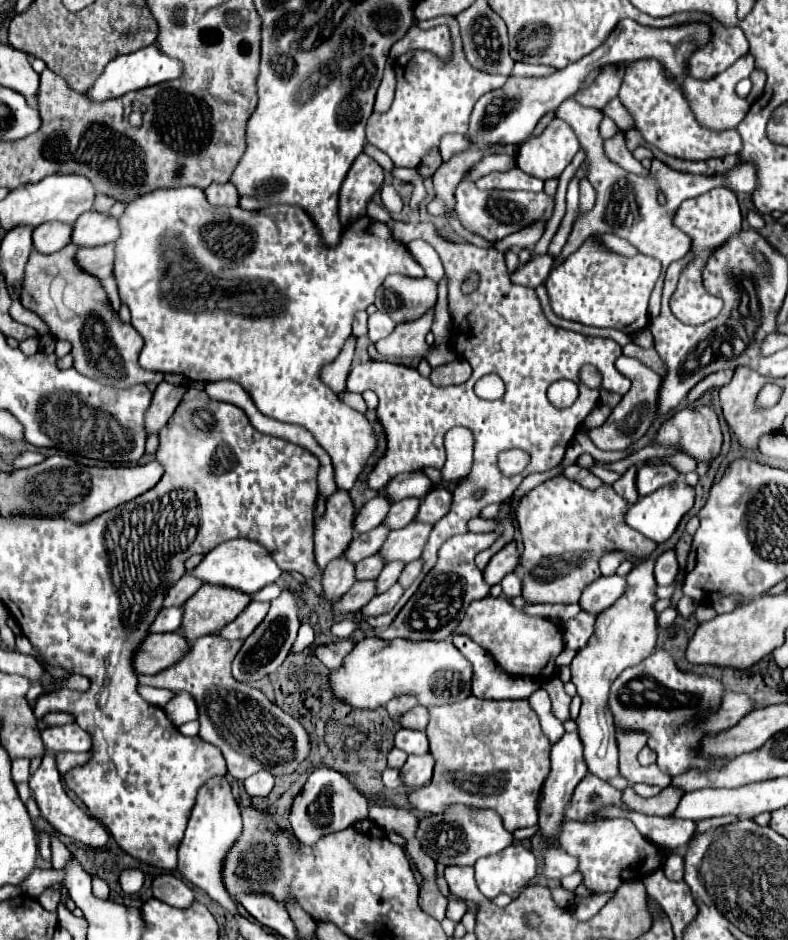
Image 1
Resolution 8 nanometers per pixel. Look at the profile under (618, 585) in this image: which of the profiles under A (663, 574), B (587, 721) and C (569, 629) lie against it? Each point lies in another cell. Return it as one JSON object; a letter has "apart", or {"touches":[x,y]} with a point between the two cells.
{"A":"apart","B":{"touches":[615,599]},"C":{"touches":[588,612]}}

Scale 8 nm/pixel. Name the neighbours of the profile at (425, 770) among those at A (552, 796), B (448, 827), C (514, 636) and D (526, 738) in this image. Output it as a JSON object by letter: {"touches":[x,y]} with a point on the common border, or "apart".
{"A":"apart","B":"apart","C":"apart","D":{"touches":[432,773]}}

